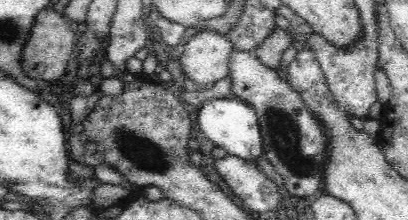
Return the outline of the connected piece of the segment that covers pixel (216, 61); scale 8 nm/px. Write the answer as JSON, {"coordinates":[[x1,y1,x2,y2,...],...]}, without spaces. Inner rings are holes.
{"coordinates":[[203,30,185,41,180,63,191,81,206,88,218,79,229,76,228,61,233,50,234,45,226,35]]}

